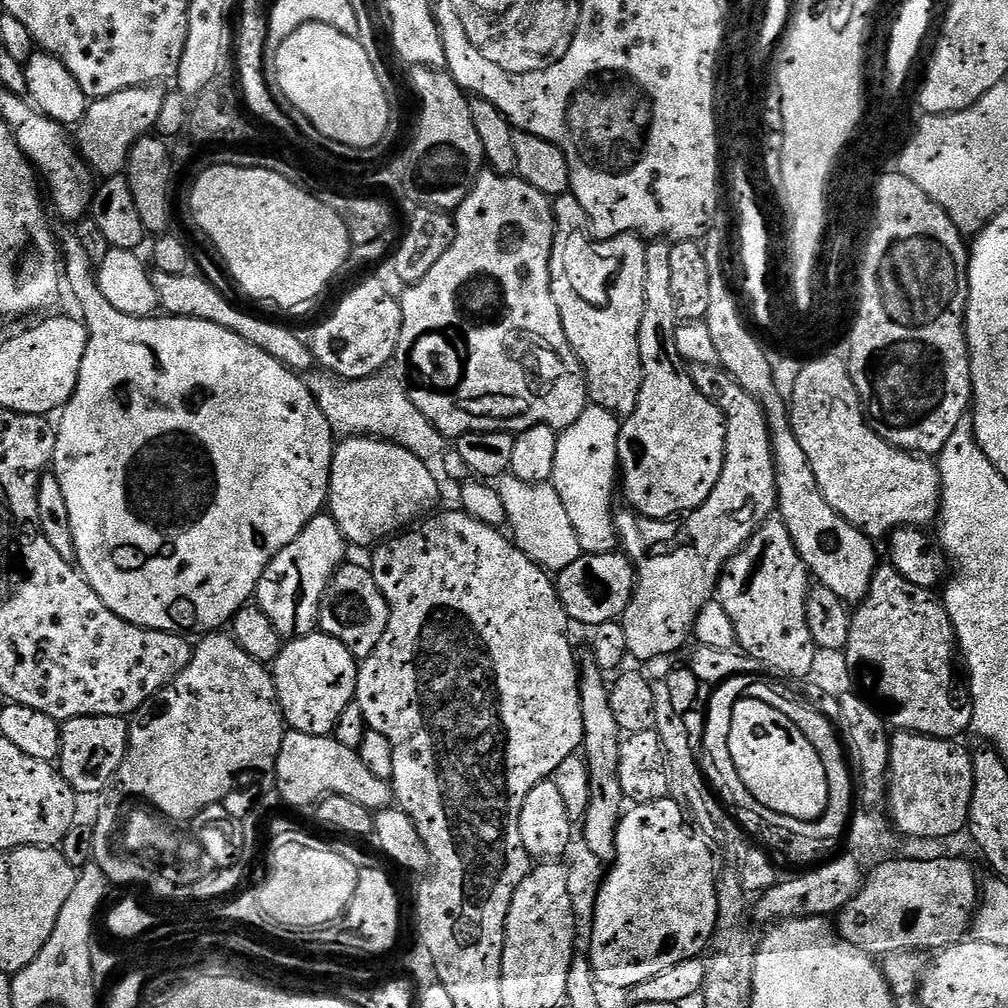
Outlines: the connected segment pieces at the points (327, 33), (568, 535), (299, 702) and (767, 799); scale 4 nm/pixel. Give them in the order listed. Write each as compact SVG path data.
M307 24L294 30L278 50L276 83L282 86L286 98L334 142L365 148L389 135L388 123L394 110L386 102L386 90L378 82L374 66L370 66L370 57L357 37L342 34L334 26Z
M505 474L495 481L494 487L505 507L510 539L518 550L522 550L522 554L526 554L526 558L533 560L549 574L558 574L566 570L566 566L578 562L582 555L578 533L574 531L570 517L566 514L566 506L562 498L558 498L558 490L553 484L522 482L522 478Z
M319 630L285 643L278 658L270 665L276 696L284 711L284 723L293 732L331 736L342 718L342 710L356 698L358 661L338 642Z
M741 698L732 711L730 734L728 735L730 758L750 794L758 798L762 806L782 814L786 818L799 820L819 820L828 811L828 783L826 766L814 746L774 706Z

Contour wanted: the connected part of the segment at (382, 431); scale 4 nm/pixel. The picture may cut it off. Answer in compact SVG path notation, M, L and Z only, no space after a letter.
M312 370L307 373L306 383L337 437L375 436L378 440L391 440L425 462L432 462L436 455L439 457L445 451L445 436L425 418L418 406L414 406L408 396L408 388L401 381L400 385L391 380L388 374L338 382L337 377L331 374Z

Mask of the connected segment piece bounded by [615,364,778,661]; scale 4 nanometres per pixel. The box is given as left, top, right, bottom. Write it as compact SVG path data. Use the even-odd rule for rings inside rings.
M694 364L691 365L690 371L692 381L698 386L700 393L706 398L715 400L716 405L724 412L724 423L728 425L724 465L722 474L718 478L718 486L714 486L710 498L706 498L701 508L695 508L683 518L655 520L631 510L615 513L619 547L636 570L636 589L630 606L626 606L622 617L626 630L626 646L633 661L656 660L659 656L668 656L671 652L678 651L687 642L688 636L690 640L696 626L696 616L702 610L702 606L706 606L709 600L713 599L724 563L752 537L753 532L760 525L770 519L778 508L772 433L768 430L764 407L740 386L730 373L715 364L710 366Z

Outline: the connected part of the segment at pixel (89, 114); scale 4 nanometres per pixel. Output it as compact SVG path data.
M160 86L120 90L110 98L93 100L74 132L74 140L88 167L97 177L119 176L127 169L132 148L159 125L166 92Z

